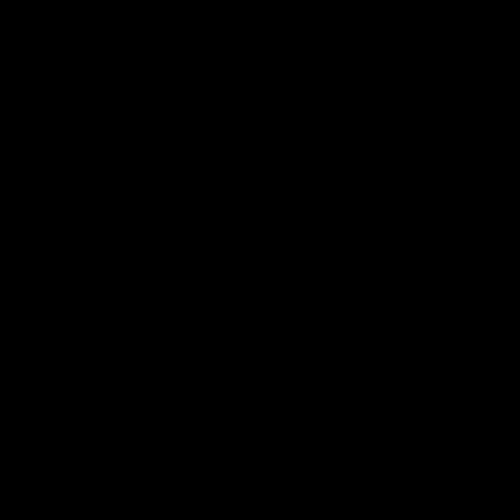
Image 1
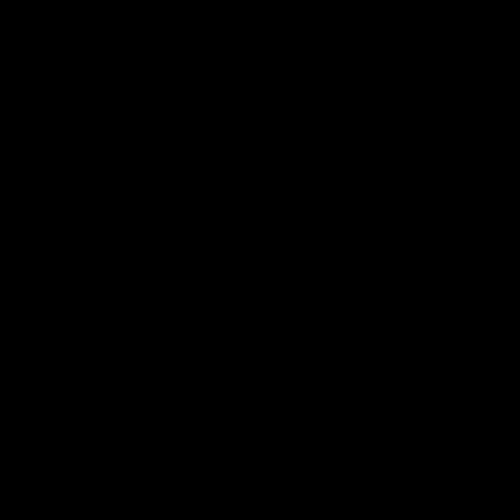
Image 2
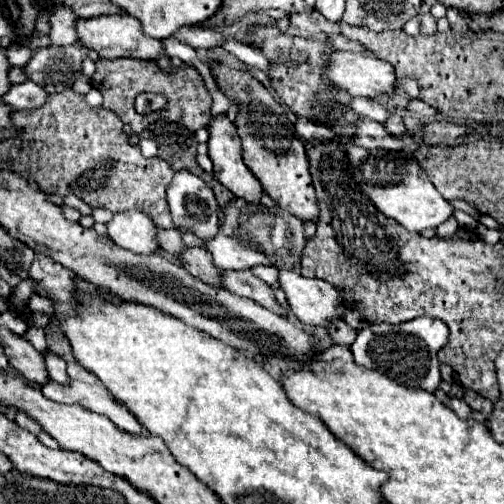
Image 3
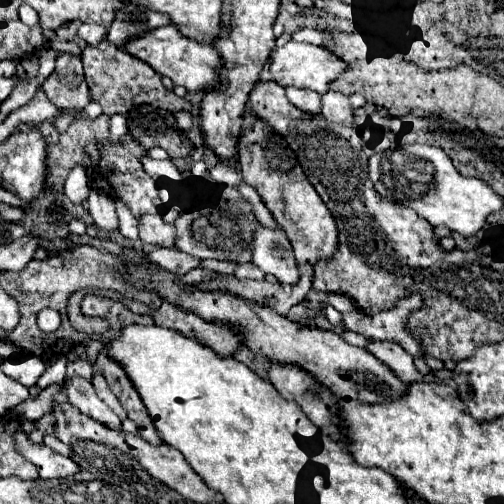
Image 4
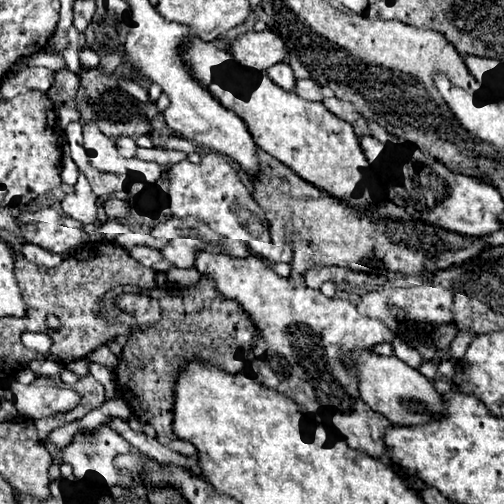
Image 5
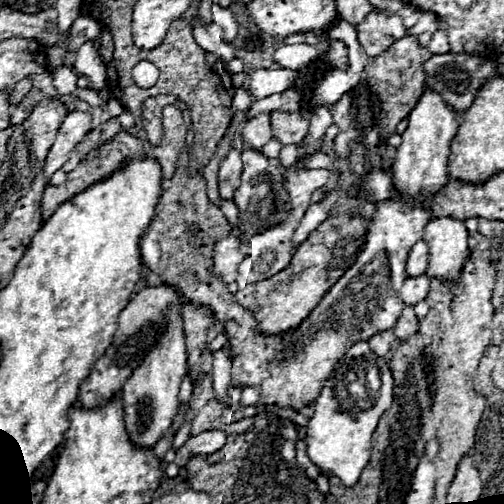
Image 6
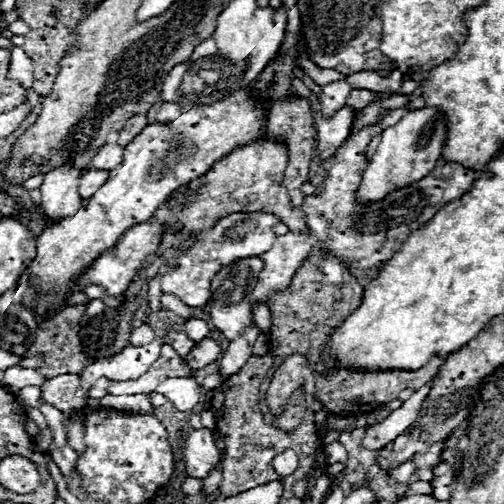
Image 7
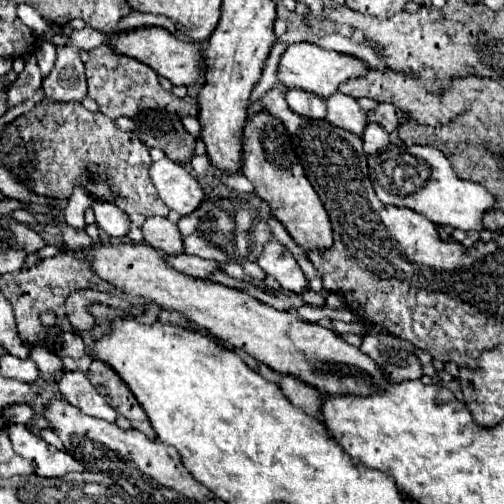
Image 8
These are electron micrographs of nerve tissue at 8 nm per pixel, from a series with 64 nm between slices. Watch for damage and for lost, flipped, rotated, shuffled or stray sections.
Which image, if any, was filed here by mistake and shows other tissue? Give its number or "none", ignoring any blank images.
none

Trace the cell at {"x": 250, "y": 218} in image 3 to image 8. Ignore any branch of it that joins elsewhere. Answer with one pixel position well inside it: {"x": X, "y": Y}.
{"x": 214, "y": 232}

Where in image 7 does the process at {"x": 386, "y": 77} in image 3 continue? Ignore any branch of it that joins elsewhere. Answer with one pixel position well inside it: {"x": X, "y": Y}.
{"x": 60, "y": 198}

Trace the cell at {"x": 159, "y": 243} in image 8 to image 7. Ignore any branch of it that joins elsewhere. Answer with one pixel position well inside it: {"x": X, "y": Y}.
{"x": 206, "y": 350}

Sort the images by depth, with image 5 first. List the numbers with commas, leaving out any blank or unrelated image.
5, 7, 6, 4, 8, 3

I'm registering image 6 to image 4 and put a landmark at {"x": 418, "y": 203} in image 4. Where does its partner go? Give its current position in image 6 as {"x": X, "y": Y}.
{"x": 332, "y": 396}

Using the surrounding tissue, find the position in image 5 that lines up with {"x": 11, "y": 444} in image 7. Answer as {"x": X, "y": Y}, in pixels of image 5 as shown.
{"x": 0, "y": 45}

